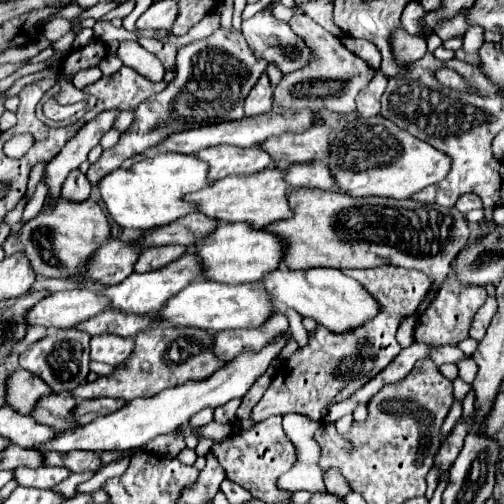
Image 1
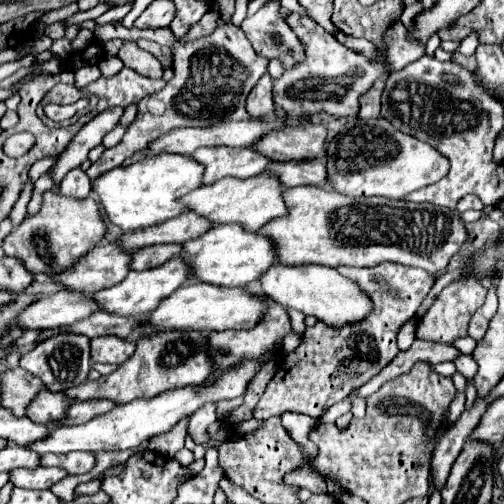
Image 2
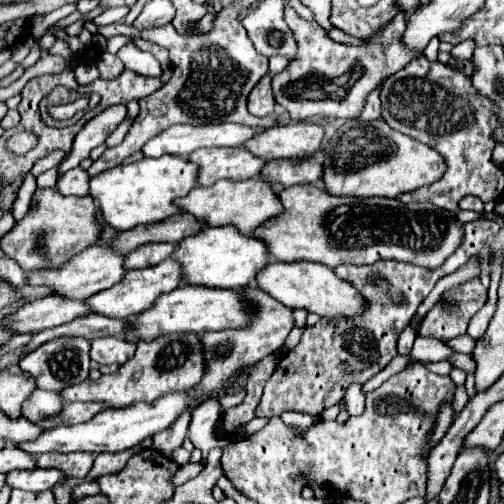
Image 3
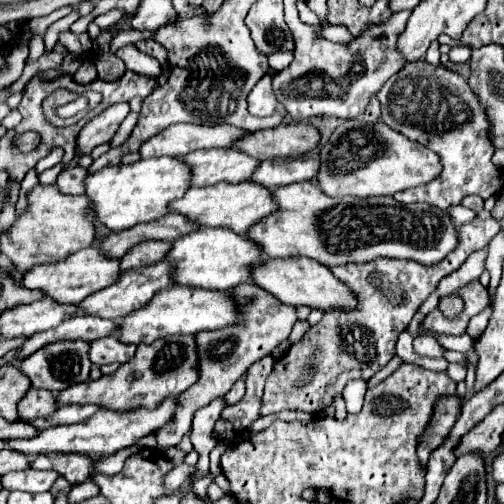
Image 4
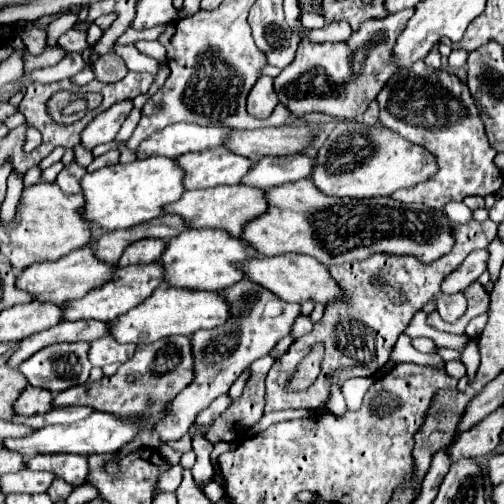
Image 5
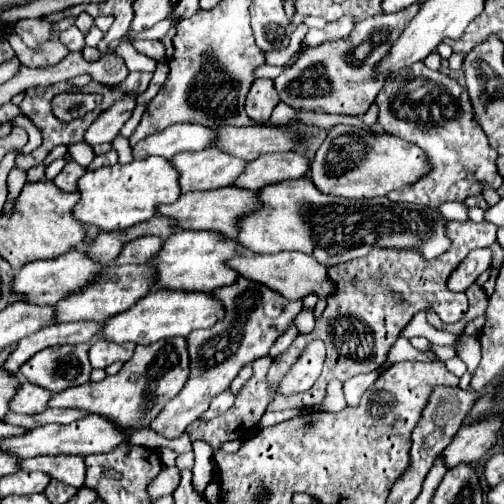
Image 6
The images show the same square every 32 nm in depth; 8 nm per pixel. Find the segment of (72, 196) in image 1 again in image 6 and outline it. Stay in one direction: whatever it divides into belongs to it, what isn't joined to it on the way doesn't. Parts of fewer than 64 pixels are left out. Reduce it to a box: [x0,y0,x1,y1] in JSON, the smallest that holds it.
[54,162,86,192]

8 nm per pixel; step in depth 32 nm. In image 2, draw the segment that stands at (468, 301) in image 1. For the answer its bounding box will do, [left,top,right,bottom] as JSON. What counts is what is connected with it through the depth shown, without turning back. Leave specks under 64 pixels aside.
[416,280,486,342]

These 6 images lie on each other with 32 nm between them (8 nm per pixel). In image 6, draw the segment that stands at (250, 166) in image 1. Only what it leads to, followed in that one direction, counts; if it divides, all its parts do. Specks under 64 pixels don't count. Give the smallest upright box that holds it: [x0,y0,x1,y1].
[172,148,248,192]

